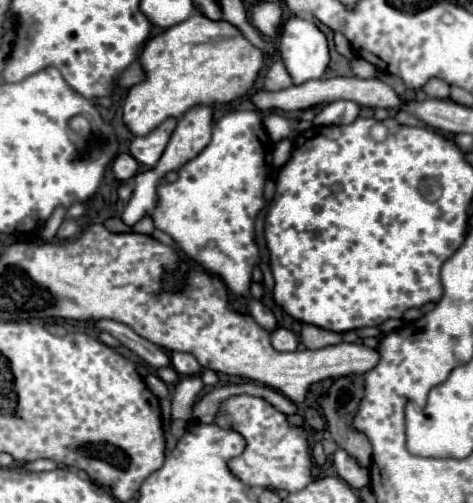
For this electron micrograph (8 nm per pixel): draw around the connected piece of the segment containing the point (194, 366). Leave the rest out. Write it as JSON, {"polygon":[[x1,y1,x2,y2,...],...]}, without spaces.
{"polygon":[[172,352,172,366,174,370,180,374,180,376,196,376,200,374,200,364,198,360,192,356,192,354,186,354,186,352]]}

